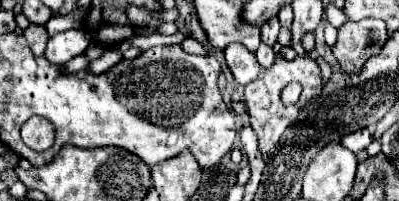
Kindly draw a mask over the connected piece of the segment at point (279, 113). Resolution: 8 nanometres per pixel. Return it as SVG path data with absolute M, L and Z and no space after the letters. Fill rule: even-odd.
M306 54L306 60L300 58L300 56L296 56L296 58L290 60L290 62L278 56L276 62L272 64L272 68L262 70L260 76L258 76L252 84L248 84L248 86L244 88L244 102L246 102L246 106L248 106L250 126L254 128L256 136L258 136L258 144L260 144L262 154L270 152L270 150L278 144L278 140L280 140L280 136L284 134L288 122L290 122L290 120L296 120L298 110L300 110L300 108L304 106L304 102L308 102L316 92L320 92L320 88L322 88L320 66L318 66L318 62L316 62L314 58L310 58L308 54ZM290 82L300 82L300 84L302 84L302 94L300 94L298 104L294 104L294 106L284 106L284 104L280 102L280 92L282 92L282 88L284 88L286 84L290 84Z

